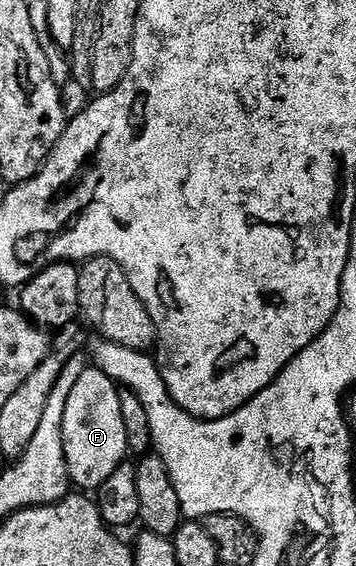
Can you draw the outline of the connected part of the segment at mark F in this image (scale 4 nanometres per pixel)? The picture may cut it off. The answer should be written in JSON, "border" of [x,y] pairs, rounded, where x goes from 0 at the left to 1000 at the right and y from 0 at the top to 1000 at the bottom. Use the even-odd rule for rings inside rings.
{"border":[[[250,647],[216,668],[194,694],[194,710],[183,710],[177,740],[177,814],[188,820],[188,839],[213,864],[272,866],[348,818],[357,806],[357,742],[346,737],[346,707],[334,701],[337,687],[323,673],[309,671],[281,650]]]}

